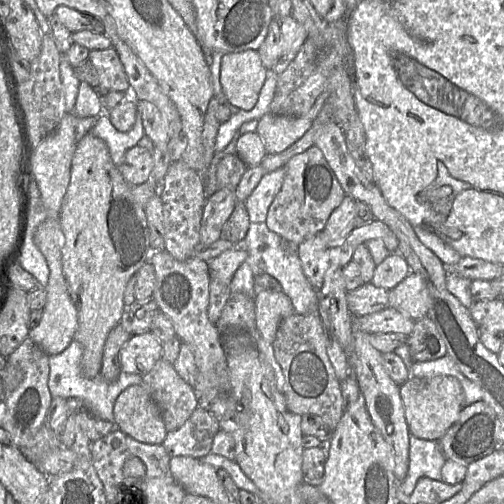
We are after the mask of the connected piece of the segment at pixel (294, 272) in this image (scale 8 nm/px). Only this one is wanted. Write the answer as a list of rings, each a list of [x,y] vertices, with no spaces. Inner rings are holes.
[[[265,222],[251,223],[245,238],[237,243],[246,242],[248,257],[236,270],[230,284],[230,292],[243,293],[254,298],[254,276],[267,273],[273,276],[281,285],[284,292],[291,300],[293,309],[297,314],[318,312],[318,292],[310,285],[303,274],[301,263],[296,253],[286,249],[286,242],[275,232],[272,232]]]

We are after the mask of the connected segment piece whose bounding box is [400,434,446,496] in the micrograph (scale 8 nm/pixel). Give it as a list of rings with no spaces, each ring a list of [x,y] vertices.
[[[409,436],[409,467],[401,482],[401,496],[410,495],[421,478],[442,481],[441,469],[445,457],[438,441]]]

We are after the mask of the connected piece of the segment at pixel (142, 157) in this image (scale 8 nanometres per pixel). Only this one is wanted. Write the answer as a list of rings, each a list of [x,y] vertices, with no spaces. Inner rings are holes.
[[[139,145],[128,149],[118,169],[130,185],[147,182],[153,169],[153,151]]]

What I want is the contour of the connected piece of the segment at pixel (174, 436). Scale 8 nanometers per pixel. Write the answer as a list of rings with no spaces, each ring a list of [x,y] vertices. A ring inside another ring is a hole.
[[[198,406],[177,430],[167,432],[163,446],[170,457],[190,456],[200,459],[211,453],[219,423],[206,407]]]

